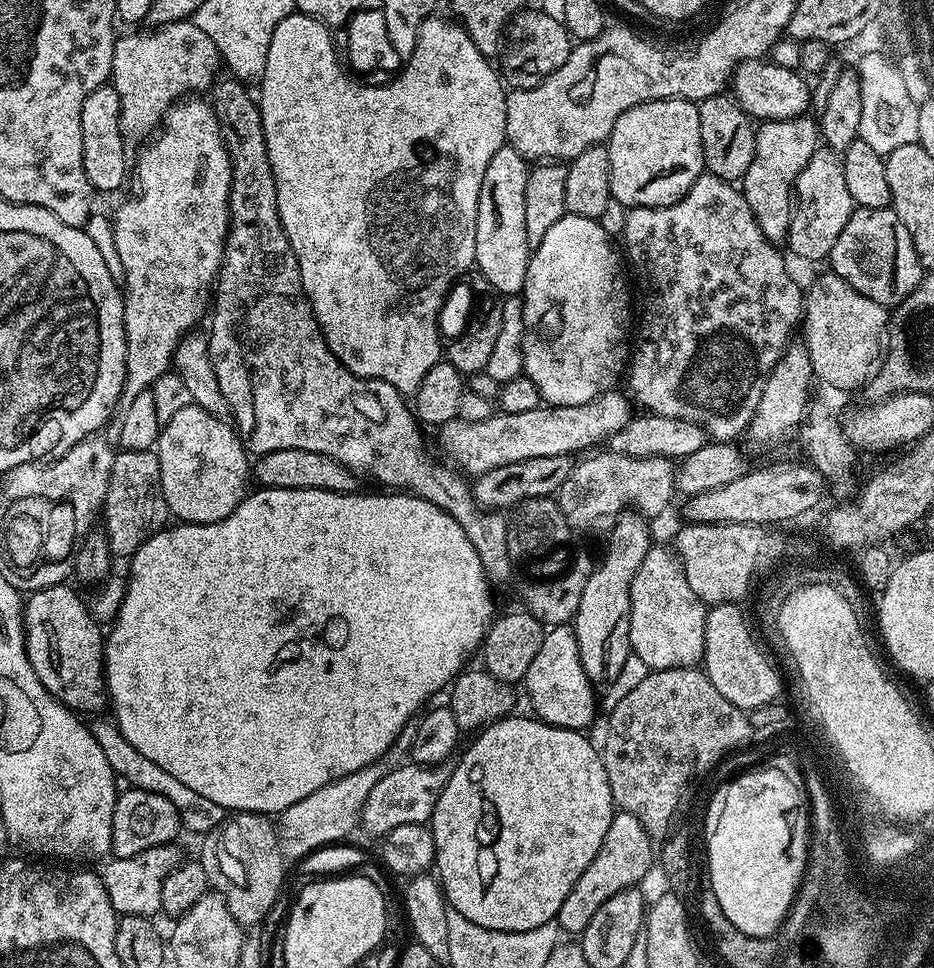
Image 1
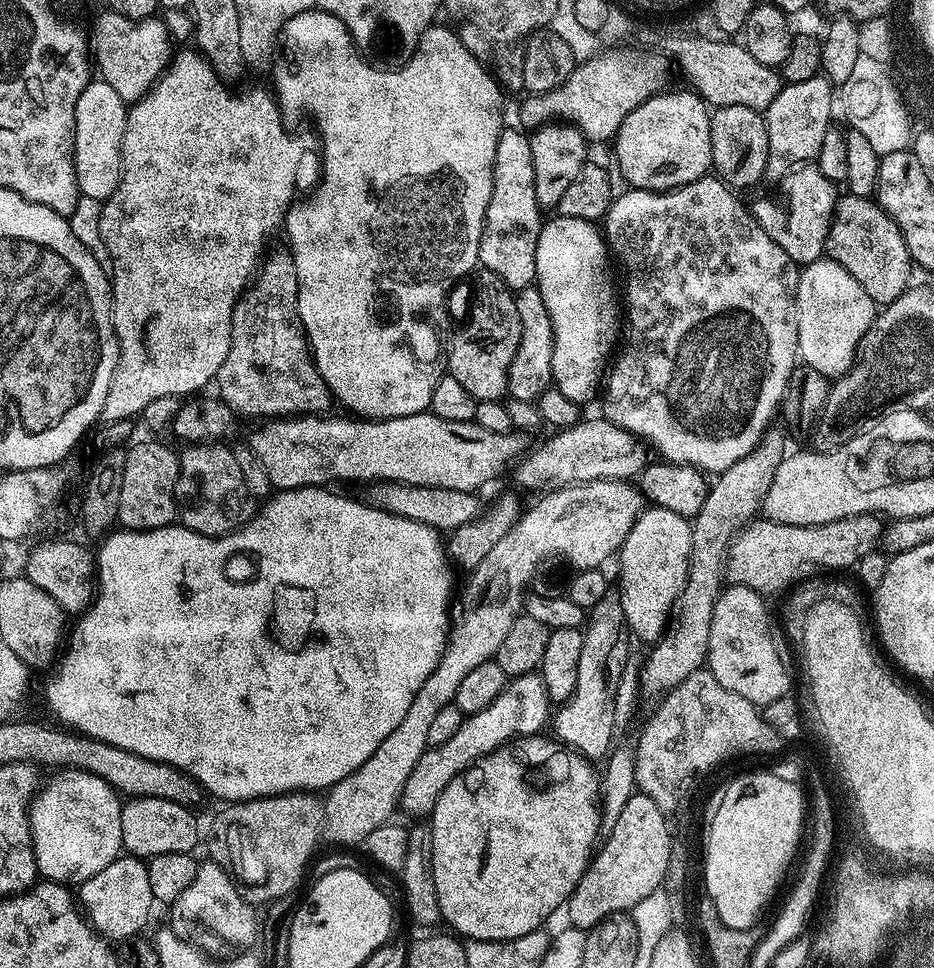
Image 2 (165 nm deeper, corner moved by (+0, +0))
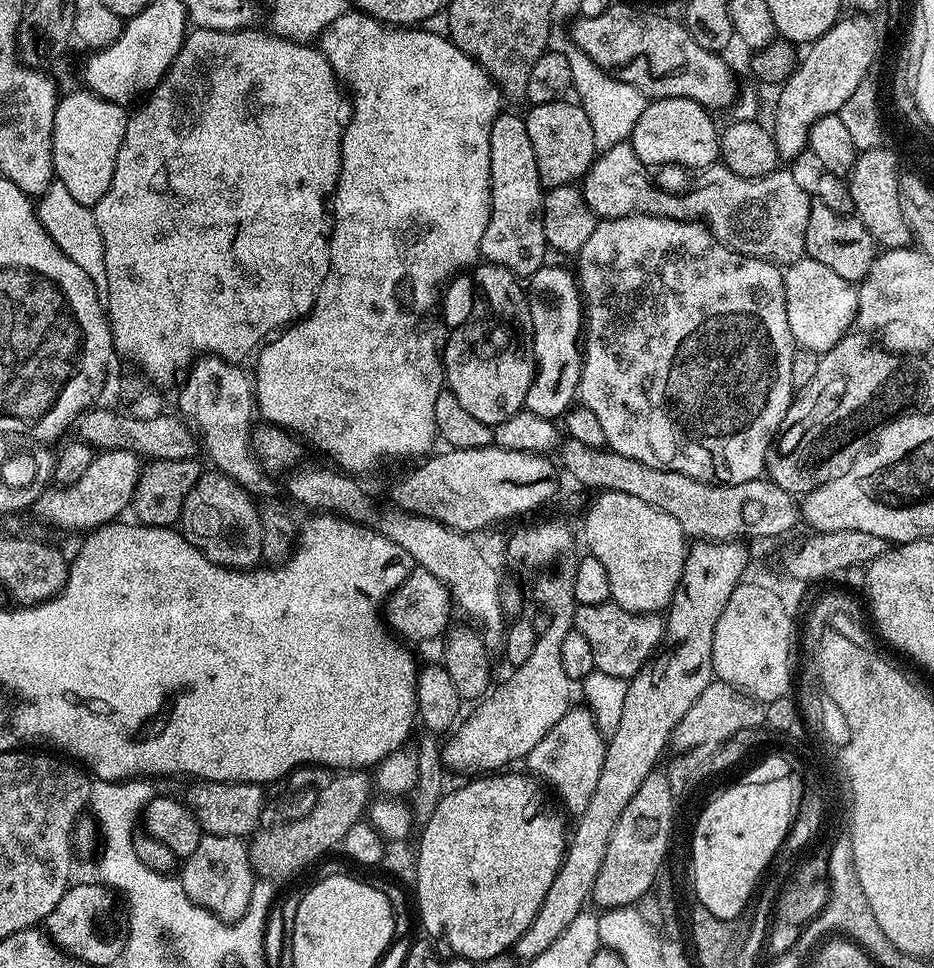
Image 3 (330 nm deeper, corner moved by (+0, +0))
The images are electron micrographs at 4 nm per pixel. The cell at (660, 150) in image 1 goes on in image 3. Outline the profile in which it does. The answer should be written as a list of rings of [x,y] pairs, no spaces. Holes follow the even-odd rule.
[[[666,98],[645,103],[642,118],[634,126],[630,137],[641,165],[681,164],[684,168],[707,170],[720,160],[720,133],[712,121],[713,113],[690,98]]]

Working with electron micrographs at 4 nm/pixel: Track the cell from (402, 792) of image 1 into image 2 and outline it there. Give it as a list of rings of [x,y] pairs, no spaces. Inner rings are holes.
[[[528,672],[525,676],[509,679],[505,683],[502,694],[498,694],[498,698],[494,698],[494,702],[490,702],[490,706],[486,706],[484,710],[465,715],[462,726],[458,726],[457,732],[448,741],[431,745],[424,751],[422,758],[418,758],[418,766],[414,766],[414,774],[410,774],[410,778],[406,780],[402,808],[416,814],[415,817],[418,818],[431,814],[442,794],[442,790],[446,790],[446,786],[450,786],[450,782],[454,782],[454,778],[458,778],[463,774],[470,765],[476,763],[483,756],[488,756],[494,750],[498,750],[503,744],[519,740],[522,736],[537,735],[543,729],[540,727],[543,724],[545,727],[549,723],[550,708],[548,712],[548,707],[550,707],[548,691],[543,678],[536,672]]]

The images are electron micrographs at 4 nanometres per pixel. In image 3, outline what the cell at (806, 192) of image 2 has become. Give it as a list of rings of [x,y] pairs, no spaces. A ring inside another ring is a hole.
[[[631,143],[615,144],[601,151],[582,181],[584,202],[600,218],[618,216],[664,216],[667,220],[691,218],[703,222],[719,244],[743,256],[757,256],[787,266],[804,256],[806,222],[814,200],[788,172],[777,170],[762,178],[742,178],[723,166],[703,173],[704,184],[685,196],[659,192],[641,167]]]

